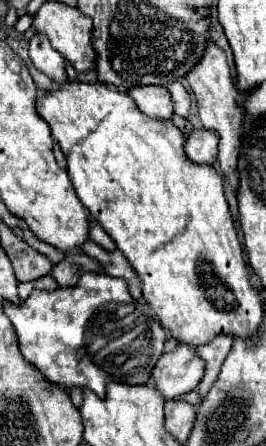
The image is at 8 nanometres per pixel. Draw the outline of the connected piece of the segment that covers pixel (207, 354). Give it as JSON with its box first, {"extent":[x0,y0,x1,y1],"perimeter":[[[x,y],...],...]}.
{"extent":[197,335,233,405],"perimeter":[[[221,335],[221,337],[213,339],[211,343],[201,345],[201,349],[197,351],[205,363],[205,373],[203,373],[203,379],[199,381],[199,387],[197,387],[197,391],[199,391],[199,403],[197,405],[201,405],[203,399],[207,397],[207,393],[211,391],[211,387],[213,387],[213,383],[221,371],[221,365],[231,351],[231,345],[233,345],[231,337]]]}

